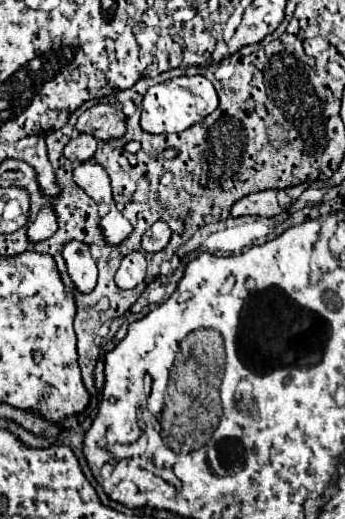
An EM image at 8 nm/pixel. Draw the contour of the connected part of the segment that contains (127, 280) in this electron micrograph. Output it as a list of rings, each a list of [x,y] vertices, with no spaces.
[[[134,251],[123,258],[115,274],[115,283],[121,289],[133,289],[146,277],[147,262],[142,253]]]

